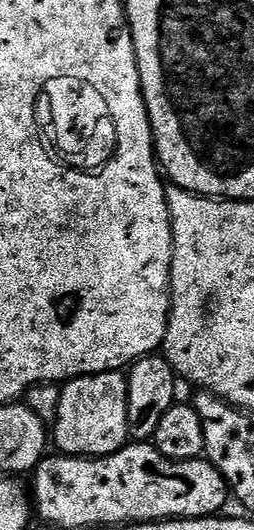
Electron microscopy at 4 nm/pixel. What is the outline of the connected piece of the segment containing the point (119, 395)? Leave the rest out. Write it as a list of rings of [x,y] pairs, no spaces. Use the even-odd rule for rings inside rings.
[[[124,372],[76,377],[60,386],[57,418],[51,422],[51,441],[67,457],[96,459],[118,453],[130,440],[127,423],[129,378]]]

